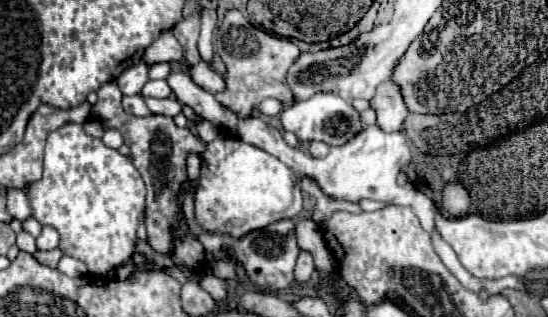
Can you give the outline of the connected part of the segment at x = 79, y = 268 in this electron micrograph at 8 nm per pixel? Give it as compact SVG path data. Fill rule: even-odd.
M63 257L61 259L61 271L69 273L71 277L81 277L87 273L85 263L81 263L79 259L71 259L71 257Z

